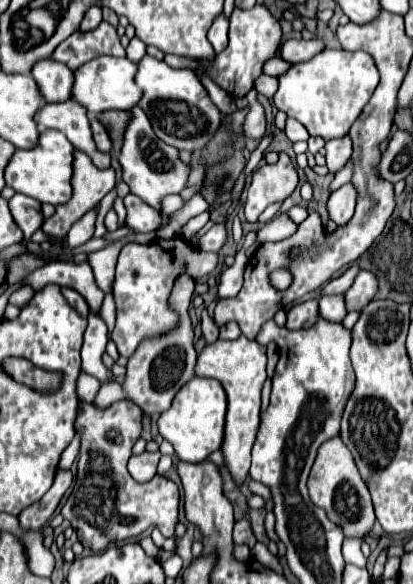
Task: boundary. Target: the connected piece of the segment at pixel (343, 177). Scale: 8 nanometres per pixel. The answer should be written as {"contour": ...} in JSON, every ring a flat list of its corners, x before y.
{"contour":[[347,163,341,171,335,173,335,177,333,177,331,185,329,185,329,191,335,191,335,189,339,189,341,185,345,185,349,181,351,181,351,163]]}

